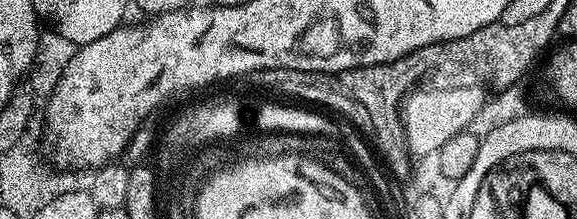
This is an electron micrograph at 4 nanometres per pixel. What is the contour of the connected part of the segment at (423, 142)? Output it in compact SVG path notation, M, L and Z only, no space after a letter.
M416 87L407 93L401 104L401 115L403 117L403 129L405 130L405 138L407 139L407 150L412 157L427 156L438 153L441 146L445 146L445 142L449 142L449 138L453 138L453 134L461 134L467 131L469 122L476 117L477 111L481 110L485 101L485 94L479 88L423 88Z

